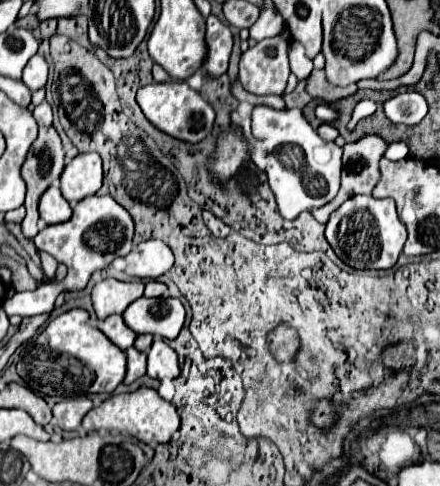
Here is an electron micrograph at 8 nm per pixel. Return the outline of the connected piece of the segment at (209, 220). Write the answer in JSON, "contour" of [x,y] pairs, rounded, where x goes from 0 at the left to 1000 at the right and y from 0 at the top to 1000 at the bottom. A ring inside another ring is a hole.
{"contour":[[[461,436],[461,453],[466,453],[470,469],[475,469],[489,486],[520,486],[525,469],[520,469],[520,465],[511,465],[511,461],[507,461],[507,453],[489,449],[480,436]]]}

